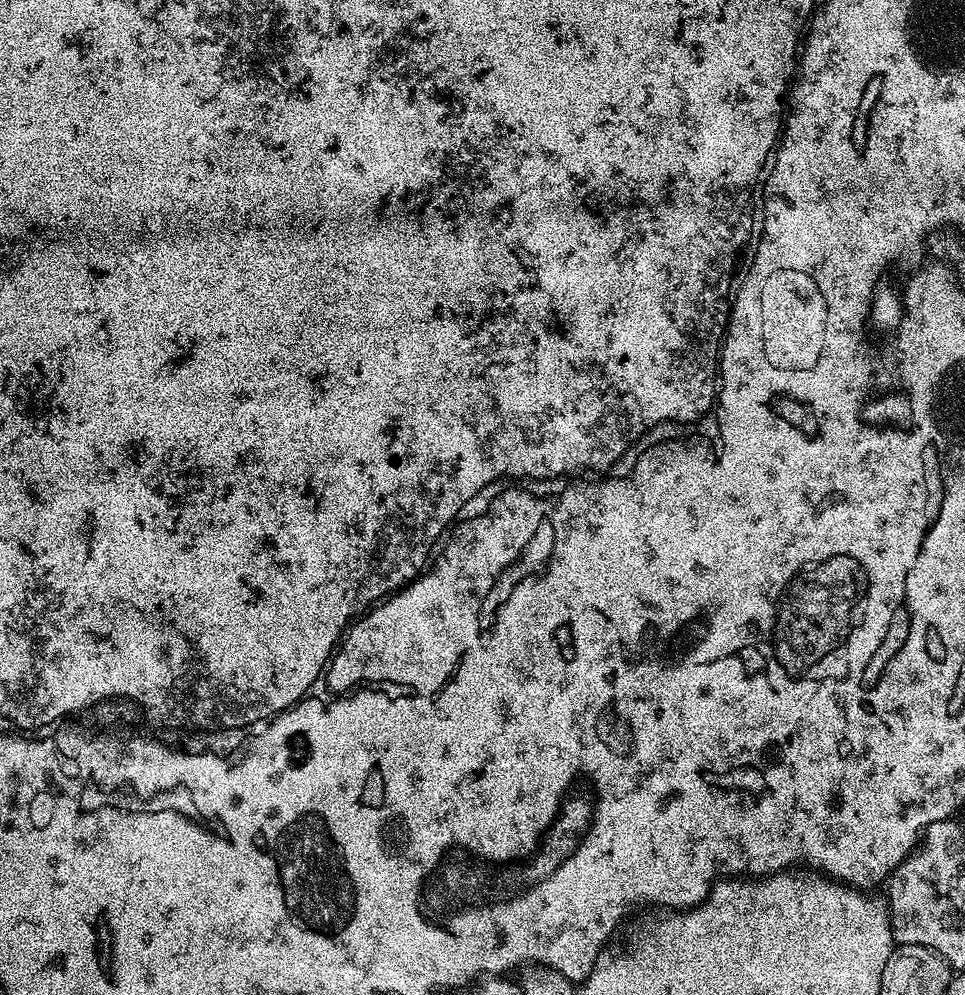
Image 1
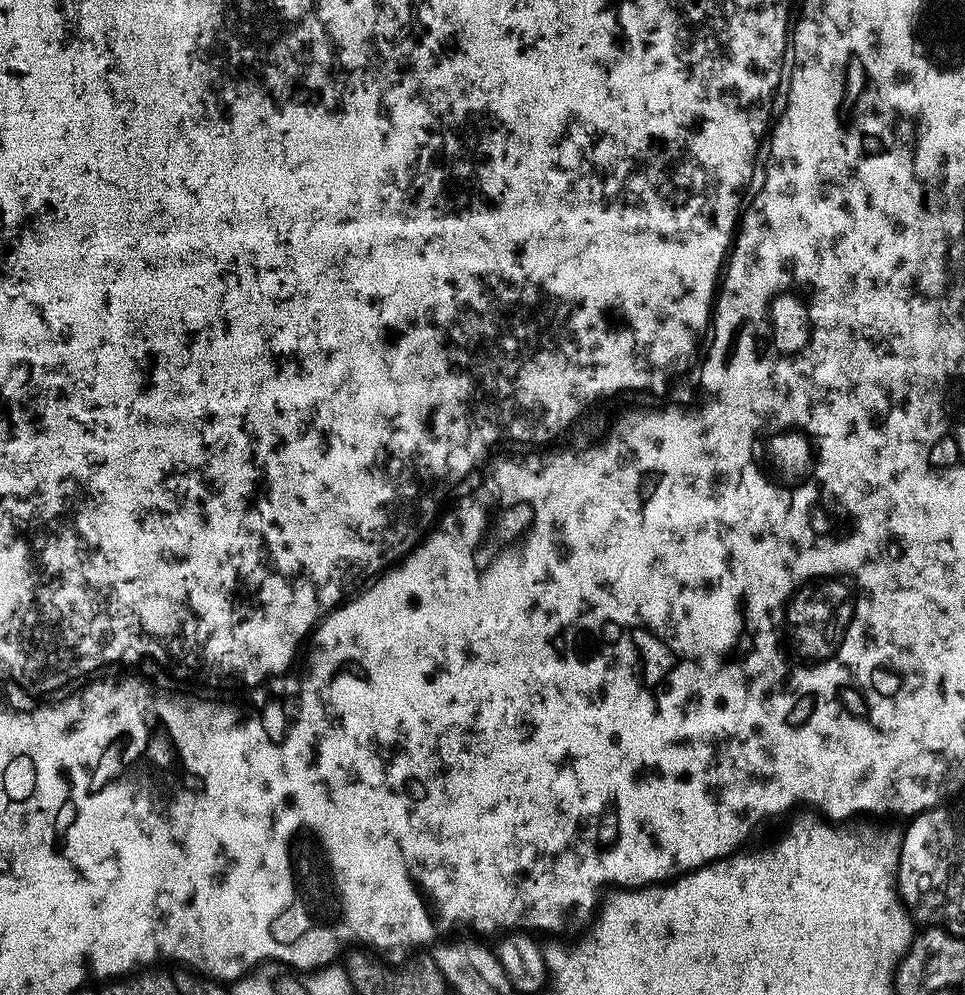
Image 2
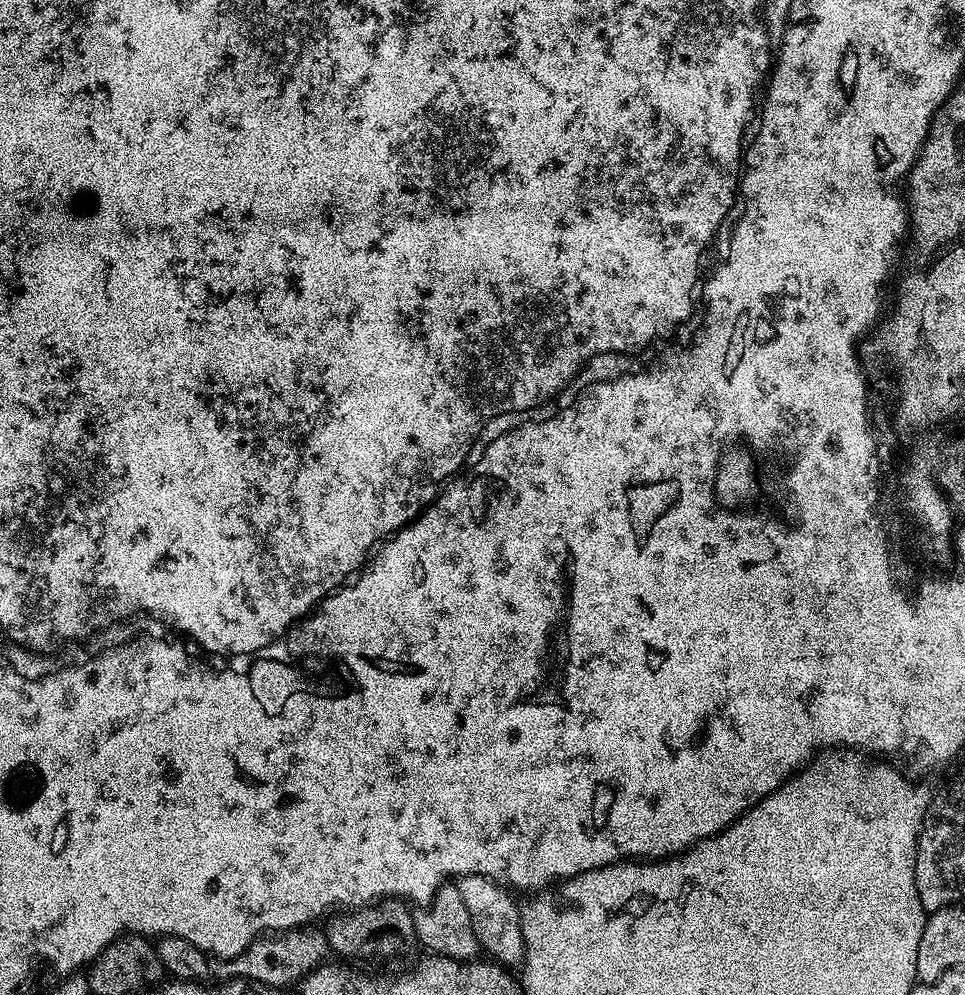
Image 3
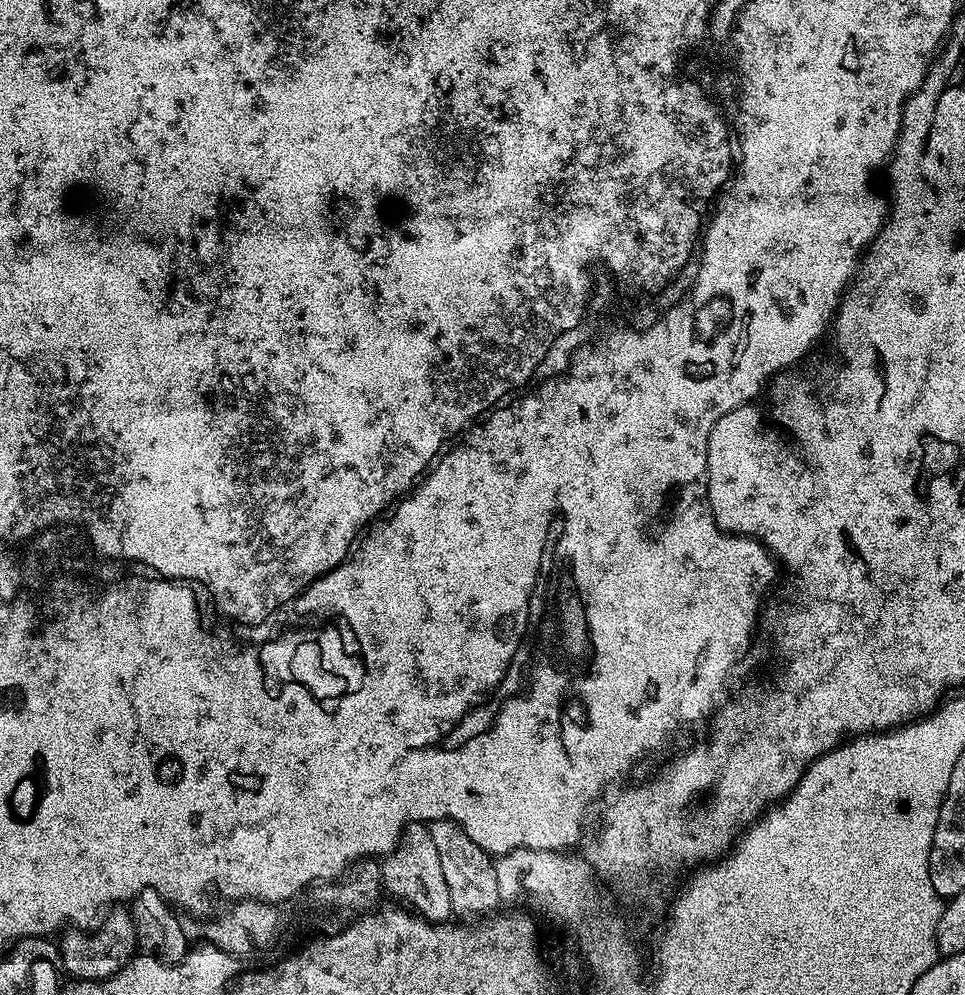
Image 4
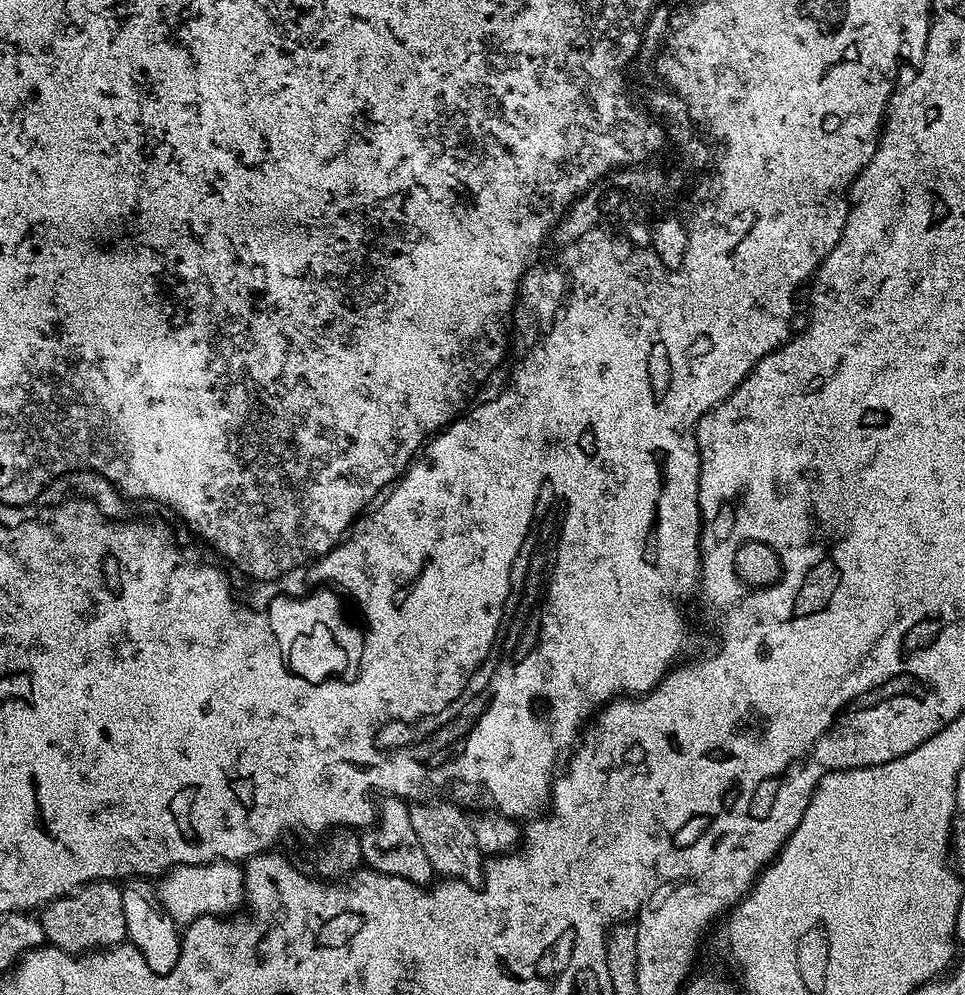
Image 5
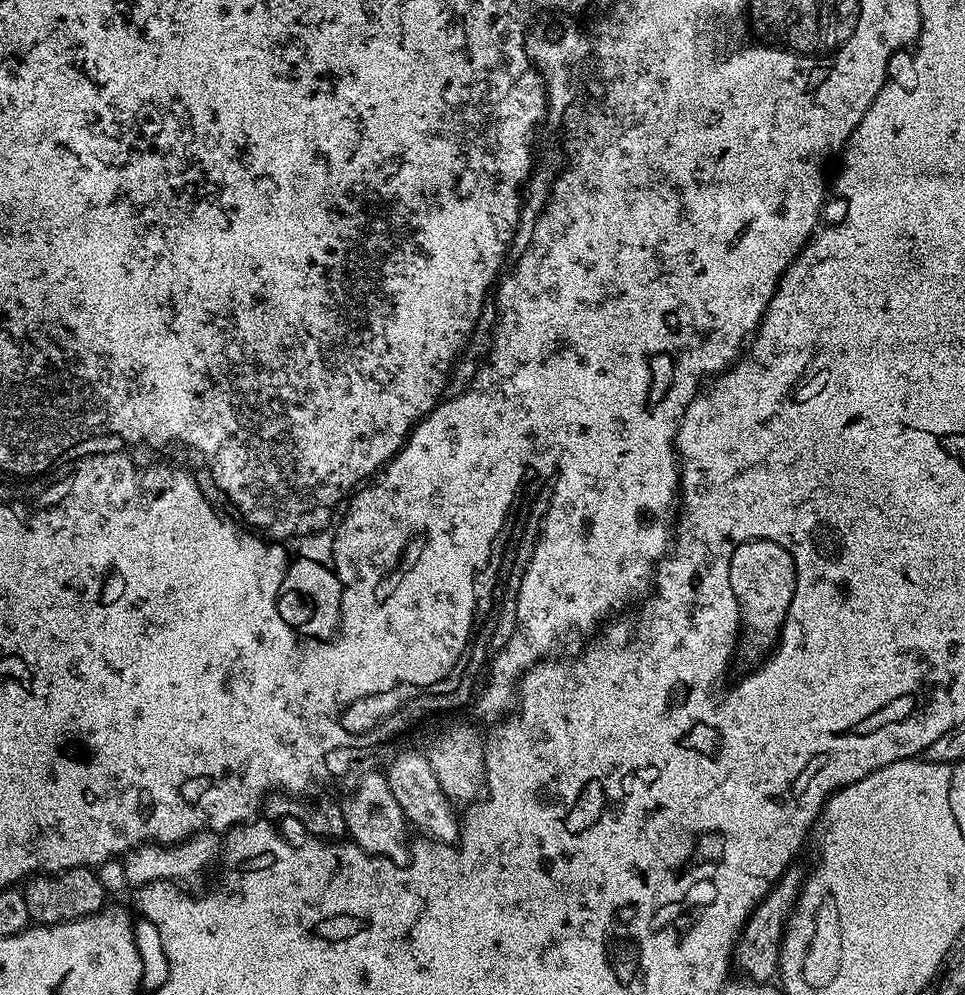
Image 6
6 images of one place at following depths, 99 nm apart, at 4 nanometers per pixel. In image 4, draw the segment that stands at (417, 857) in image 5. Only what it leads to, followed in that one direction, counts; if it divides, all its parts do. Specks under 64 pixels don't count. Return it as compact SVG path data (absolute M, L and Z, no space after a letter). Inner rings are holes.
M409 824L396 849L380 860L380 883L387 895L389 892L397 896L401 905L407 906L423 920L442 924L453 919L450 890L442 875L442 862L438 862L438 846L434 846L434 838L430 838L423 824Z

